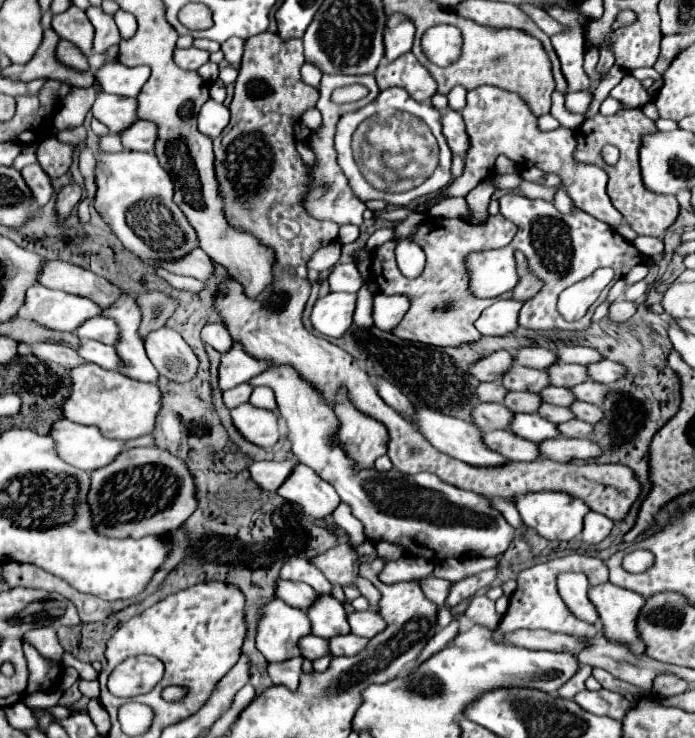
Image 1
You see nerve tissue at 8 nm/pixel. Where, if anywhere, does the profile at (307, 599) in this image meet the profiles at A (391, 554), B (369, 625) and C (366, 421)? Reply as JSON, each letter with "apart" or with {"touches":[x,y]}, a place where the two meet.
{"A":"apart","B":"apart","C":"apart"}

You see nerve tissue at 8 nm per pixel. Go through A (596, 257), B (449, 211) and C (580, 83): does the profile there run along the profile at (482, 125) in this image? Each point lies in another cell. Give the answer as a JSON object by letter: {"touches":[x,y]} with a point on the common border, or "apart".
{"A":{"touches":[595,217]},"B":{"touches":[455,196]},"C":"apart"}

